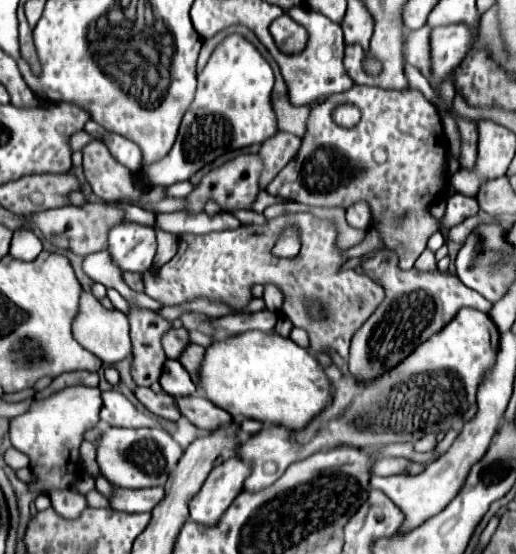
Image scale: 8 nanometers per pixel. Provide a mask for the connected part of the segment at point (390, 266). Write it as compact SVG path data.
M390 250L372 252L364 262L364 270L386 290L386 300L370 316L370 320L366 320L364 326L356 330L350 344L350 374L362 384L370 384L386 372L390 372L392 368L396 368L422 342L426 342L432 334L440 332L458 314L460 308L468 306L480 312L490 312L492 308L492 304L484 296L466 288L456 276L442 274L438 270L400 270L398 258Z

